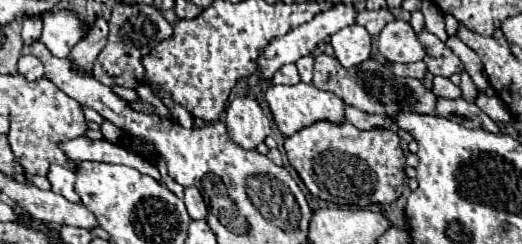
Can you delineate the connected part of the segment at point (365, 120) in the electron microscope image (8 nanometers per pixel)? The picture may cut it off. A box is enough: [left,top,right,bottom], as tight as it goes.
[345,106,391,130]

